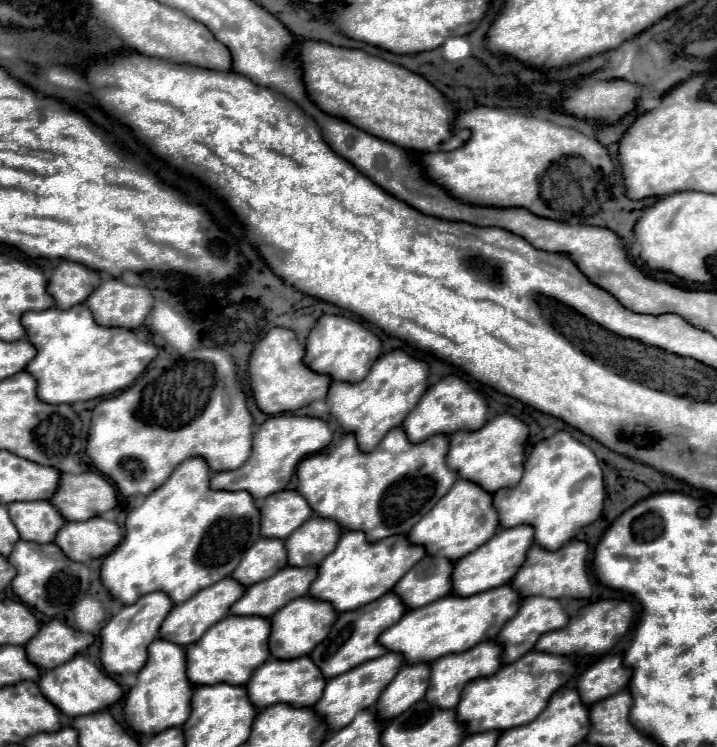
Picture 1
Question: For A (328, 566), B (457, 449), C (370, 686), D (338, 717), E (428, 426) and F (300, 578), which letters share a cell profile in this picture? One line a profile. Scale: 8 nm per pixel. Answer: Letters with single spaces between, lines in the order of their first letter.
A
B
C D
E
F

